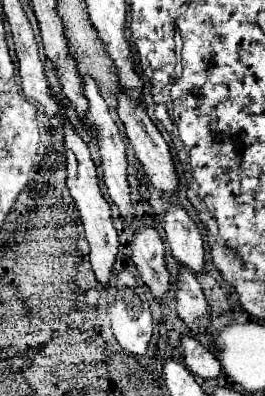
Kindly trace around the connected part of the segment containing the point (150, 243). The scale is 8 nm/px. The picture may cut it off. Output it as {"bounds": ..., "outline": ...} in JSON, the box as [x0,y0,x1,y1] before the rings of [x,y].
{"bounds":[127,229,171,303],"outline":[[[141,229],[127,247],[131,249],[131,257],[139,269],[143,283],[161,303],[169,293],[171,275],[165,267],[165,247],[159,233],[155,229]]]}

